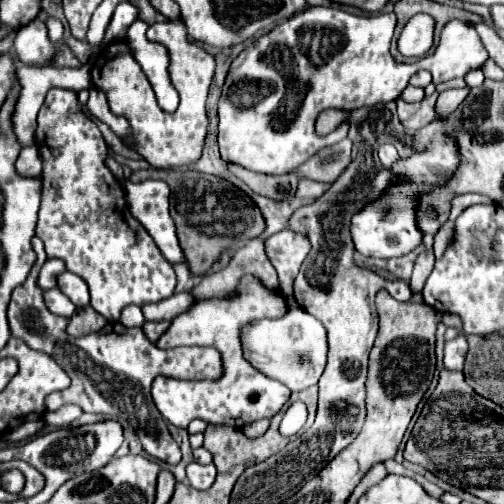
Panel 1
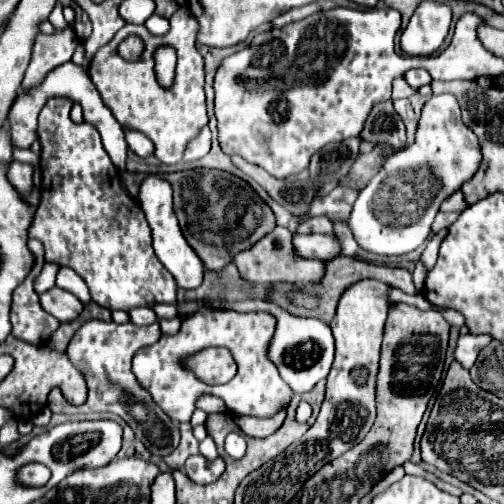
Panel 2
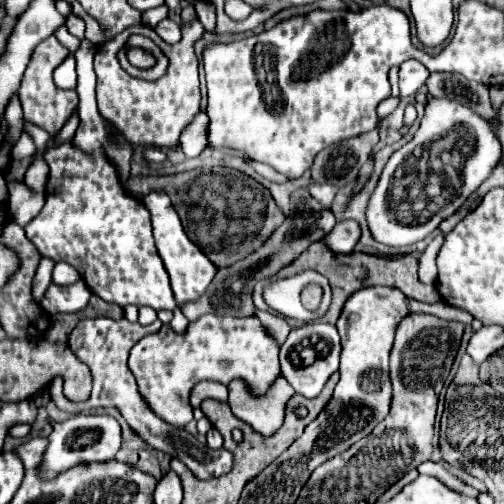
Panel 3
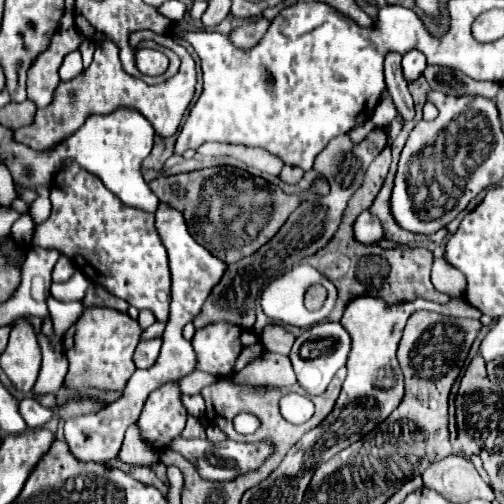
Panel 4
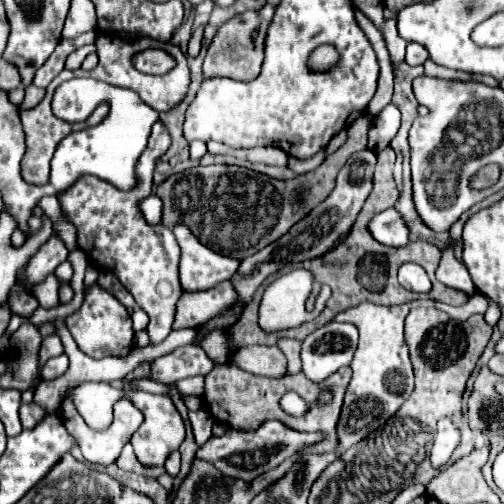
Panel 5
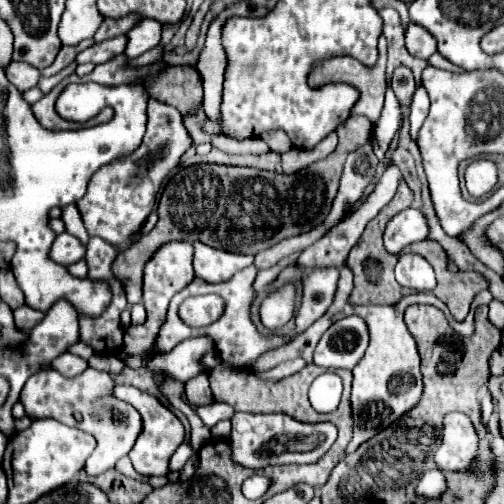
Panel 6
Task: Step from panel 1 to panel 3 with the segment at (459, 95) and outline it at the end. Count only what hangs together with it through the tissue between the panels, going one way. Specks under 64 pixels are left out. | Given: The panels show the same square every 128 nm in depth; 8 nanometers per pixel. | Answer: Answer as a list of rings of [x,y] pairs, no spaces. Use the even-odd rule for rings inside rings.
[[[430,98],[414,138],[392,154],[370,198],[366,218],[372,236],[388,246],[410,246],[424,240],[442,220],[452,216],[452,212],[464,204],[464,200],[490,176],[500,160],[502,144],[496,140],[488,120],[454,100]],[[450,132],[454,136],[448,148],[438,148],[436,152],[434,148],[422,148],[424,144],[446,138]],[[418,148],[426,158],[418,158],[418,162],[412,164],[412,154],[416,154]]]

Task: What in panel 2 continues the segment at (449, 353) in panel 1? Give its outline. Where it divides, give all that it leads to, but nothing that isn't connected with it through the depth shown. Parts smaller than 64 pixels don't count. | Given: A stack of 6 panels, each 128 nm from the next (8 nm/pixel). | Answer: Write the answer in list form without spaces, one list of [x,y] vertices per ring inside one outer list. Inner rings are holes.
[[[466,334],[466,336],[460,336],[454,356],[464,368],[472,368],[472,364],[476,362],[480,350],[484,346],[488,346],[490,342],[492,342],[492,336],[488,336],[488,334]]]

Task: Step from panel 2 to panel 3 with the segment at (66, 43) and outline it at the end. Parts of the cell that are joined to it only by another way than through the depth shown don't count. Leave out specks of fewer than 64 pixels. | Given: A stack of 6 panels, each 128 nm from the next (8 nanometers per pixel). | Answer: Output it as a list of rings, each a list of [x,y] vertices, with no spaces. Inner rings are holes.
[[[50,36],[46,40],[42,40],[32,52],[32,60],[28,62],[28,68],[24,72],[24,80],[22,80],[20,90],[18,90],[18,96],[20,96],[22,108],[24,108],[24,118],[42,126],[44,130],[48,130],[50,136],[54,136],[64,126],[64,122],[72,114],[72,108],[78,106],[78,94],[76,92],[60,90],[52,82],[52,72],[64,62],[64,58],[68,54],[70,54],[68,48],[62,46],[56,36]],[[64,142],[46,154],[50,176],[42,212],[24,228],[42,256],[72,264],[88,288],[106,302],[174,310],[168,272],[156,252],[150,216],[142,200],[128,196],[104,154],[84,154]]]

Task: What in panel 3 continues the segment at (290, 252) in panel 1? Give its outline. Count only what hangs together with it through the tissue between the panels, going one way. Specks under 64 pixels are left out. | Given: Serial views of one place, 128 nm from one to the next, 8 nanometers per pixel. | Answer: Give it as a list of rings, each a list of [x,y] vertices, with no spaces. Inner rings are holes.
[[[342,220],[334,226],[330,234],[324,236],[324,242],[334,250],[334,252],[352,252],[354,246],[358,244],[362,236],[360,224],[356,220]]]

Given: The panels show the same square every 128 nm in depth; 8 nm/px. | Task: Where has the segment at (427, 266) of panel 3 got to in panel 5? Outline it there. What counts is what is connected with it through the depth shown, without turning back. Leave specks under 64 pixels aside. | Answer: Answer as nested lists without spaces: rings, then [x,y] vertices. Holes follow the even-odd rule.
[[[451,248],[442,252],[442,256],[436,270],[436,278],[452,288],[460,288],[464,292],[474,292],[472,278],[466,270],[466,266],[457,260]]]

